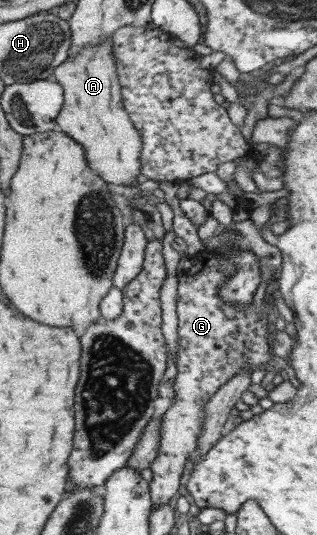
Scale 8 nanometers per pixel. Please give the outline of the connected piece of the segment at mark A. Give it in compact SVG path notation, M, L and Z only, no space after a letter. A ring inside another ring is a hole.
M107 40L85 46L78 54L67 56L53 68L53 81L61 86L63 94L63 105L55 123L60 132L83 148L89 169L113 188L120 191L121 187L131 187L136 193L132 183L141 170L138 156L141 142L123 108L115 64L112 42Z

